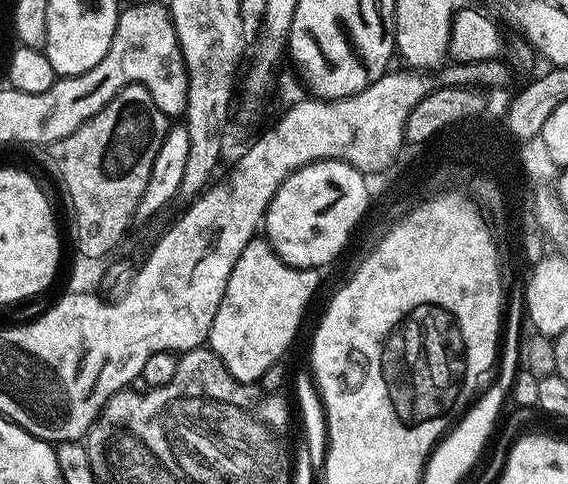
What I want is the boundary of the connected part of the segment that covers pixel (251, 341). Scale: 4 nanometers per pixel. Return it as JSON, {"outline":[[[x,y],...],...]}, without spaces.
{"outline":[[[265,239],[250,241],[244,251],[240,251],[240,259],[236,259],[236,267],[232,267],[232,275],[228,275],[228,287],[224,291],[224,299],[220,303],[220,311],[216,311],[216,319],[212,319],[212,331],[208,342],[209,349],[224,363],[224,367],[237,381],[258,383],[261,376],[269,368],[277,366],[281,357],[290,349],[298,328],[302,325],[302,316],[318,289],[319,270],[294,269],[278,257],[276,250]]]}

